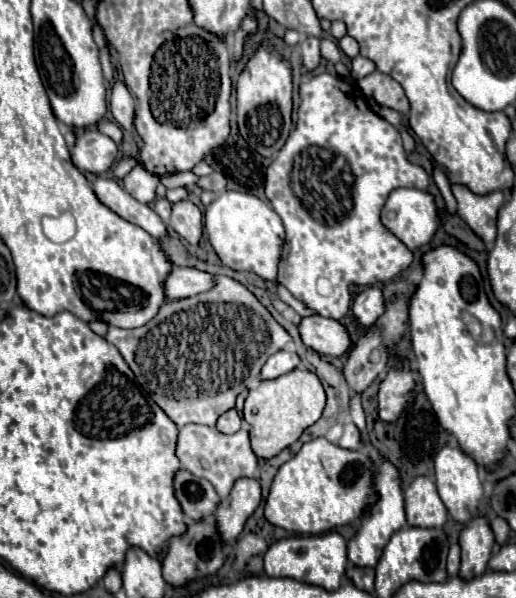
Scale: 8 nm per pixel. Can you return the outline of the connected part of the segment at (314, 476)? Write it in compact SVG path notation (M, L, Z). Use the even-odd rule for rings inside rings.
M314 438L306 442L294 458L290 458L286 464L280 466L272 482L270 494L266 498L264 518L272 526L278 526L296 534L322 534L322 532L334 530L336 526L348 524L354 518L358 518L364 512L364 506L376 500L372 492L372 474L374 474L374 464L366 454L344 450L336 444L330 444L326 438Z

